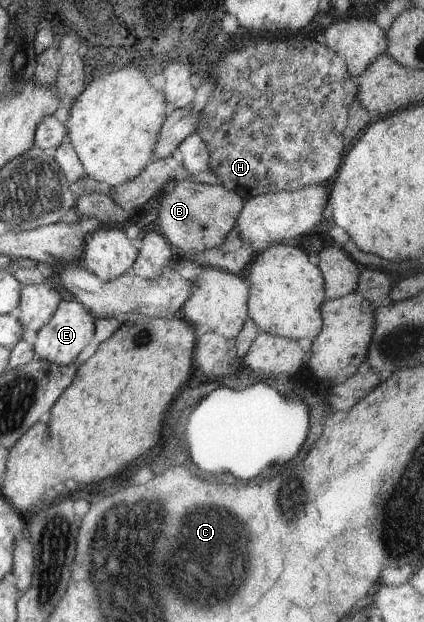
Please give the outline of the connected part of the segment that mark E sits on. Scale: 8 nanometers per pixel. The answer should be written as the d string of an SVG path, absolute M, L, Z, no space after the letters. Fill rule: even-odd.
M71 298L70 302L62 299L52 320L37 330L38 338L33 345L34 359L47 360L58 366L70 366L80 356L80 352L88 348L88 344L92 342L92 336L95 333L95 319L91 312L88 312L84 305L76 299Z

